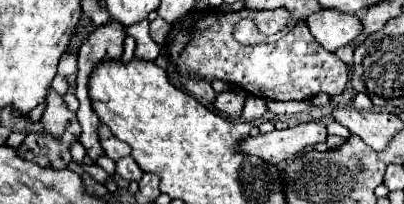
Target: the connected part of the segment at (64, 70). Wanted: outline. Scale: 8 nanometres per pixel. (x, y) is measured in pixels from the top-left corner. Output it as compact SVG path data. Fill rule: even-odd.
M66 53L62 59L60 59L60 65L58 65L58 73L68 77L72 73L76 73L76 55L72 53Z

